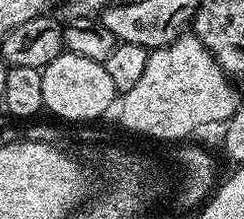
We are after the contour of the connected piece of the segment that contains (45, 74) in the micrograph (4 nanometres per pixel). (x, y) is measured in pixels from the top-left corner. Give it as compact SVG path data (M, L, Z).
M63 52L58 55L42 71L42 103L47 112L54 116L61 117L64 121L96 121L108 108L115 106L118 101L118 94L110 75L102 61L86 59L83 55L74 55L70 52Z

